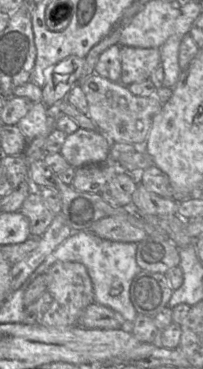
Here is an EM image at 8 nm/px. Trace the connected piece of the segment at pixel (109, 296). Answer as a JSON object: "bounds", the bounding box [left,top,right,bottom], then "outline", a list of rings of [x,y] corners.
{"bounds":[34,229,141,327],"outline":[[[90,229],[82,230],[73,232],[49,256],[47,256],[34,272],[35,276],[46,273],[47,270],[58,261],[82,263],[87,268],[93,284],[94,302],[118,312],[123,319],[123,327],[127,327],[127,325],[132,325],[138,314],[130,300],[131,282],[135,275],[141,271],[136,262],[136,250],[137,243],[109,241],[98,237]]]}

